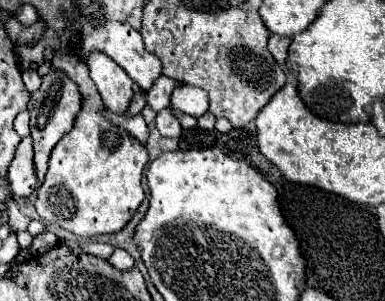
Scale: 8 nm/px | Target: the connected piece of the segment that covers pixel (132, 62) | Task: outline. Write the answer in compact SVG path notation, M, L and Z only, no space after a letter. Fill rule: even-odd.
M106 22L104 26L92 30L90 36L82 38L82 58L86 58L90 50L102 50L106 56L110 56L118 66L122 66L128 72L128 76L144 92L148 92L154 86L154 82L162 76L162 62L154 54L150 54L148 50L144 50L142 34L138 30L134 30L130 24L124 24L124 22Z

